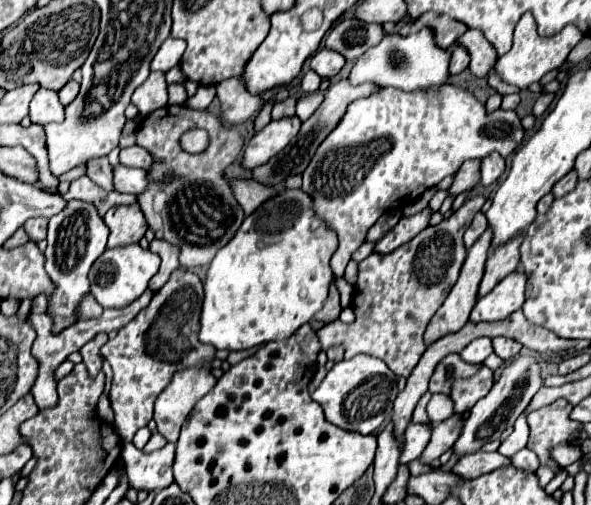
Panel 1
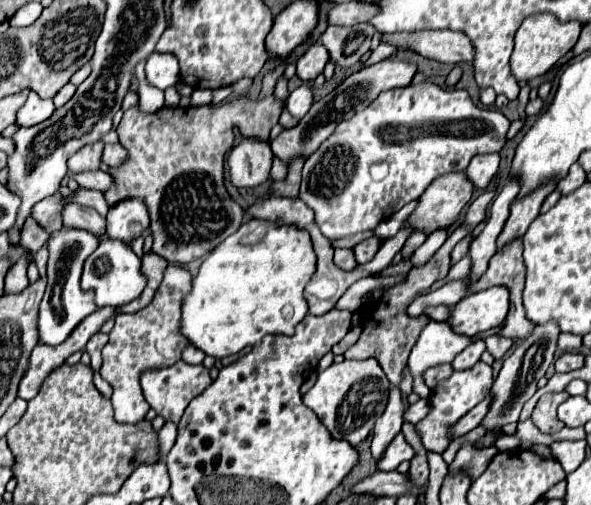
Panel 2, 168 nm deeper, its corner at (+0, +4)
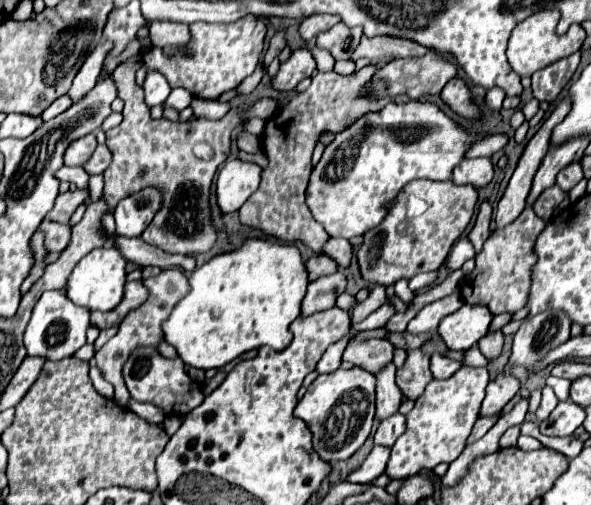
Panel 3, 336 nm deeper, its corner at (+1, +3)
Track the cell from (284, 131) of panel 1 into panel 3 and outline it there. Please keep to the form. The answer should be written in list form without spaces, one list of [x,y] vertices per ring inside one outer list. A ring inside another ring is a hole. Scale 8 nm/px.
[[[230,158],[218,172],[216,196],[222,212],[238,210],[260,186],[262,168],[254,162]]]

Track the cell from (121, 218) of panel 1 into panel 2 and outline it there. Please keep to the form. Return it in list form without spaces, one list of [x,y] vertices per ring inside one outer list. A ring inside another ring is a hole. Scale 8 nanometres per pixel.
[[[125,199],[107,213],[107,237],[131,243],[149,227],[149,213],[143,199]]]

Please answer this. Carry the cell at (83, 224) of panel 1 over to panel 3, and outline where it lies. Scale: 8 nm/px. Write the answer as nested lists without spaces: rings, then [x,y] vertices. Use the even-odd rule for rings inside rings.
[[[64,288],[48,290],[42,294],[42,298],[36,302],[36,306],[32,310],[32,318],[30,318],[26,334],[24,334],[24,346],[30,356],[44,356],[48,360],[62,360],[62,358],[72,356],[82,344],[86,344],[88,326],[90,326],[90,310],[76,306],[66,296]]]

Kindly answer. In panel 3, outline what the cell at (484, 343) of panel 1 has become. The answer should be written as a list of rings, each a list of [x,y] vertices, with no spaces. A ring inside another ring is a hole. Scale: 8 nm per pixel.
[[[434,354],[430,358],[430,370],[434,374],[434,378],[442,380],[442,378],[450,378],[456,370],[460,370],[464,364],[460,360],[452,360],[452,358],[446,358],[446,356],[438,356]]]

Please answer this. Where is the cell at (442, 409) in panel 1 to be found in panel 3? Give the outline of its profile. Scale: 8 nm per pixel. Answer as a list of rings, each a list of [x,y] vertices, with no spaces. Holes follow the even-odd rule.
[[[398,412],[392,418],[386,418],[384,422],[380,422],[380,426],[374,434],[374,444],[392,446],[404,432],[406,432],[406,416]]]

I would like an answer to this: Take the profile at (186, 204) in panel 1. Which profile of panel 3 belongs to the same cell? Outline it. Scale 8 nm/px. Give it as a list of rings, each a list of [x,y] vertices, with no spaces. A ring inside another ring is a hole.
[[[136,54],[114,70],[118,96],[124,100],[124,120],[120,126],[106,132],[106,146],[112,152],[112,164],[104,170],[104,200],[108,208],[114,210],[116,202],[122,198],[136,194],[144,186],[154,186],[162,192],[162,206],[150,226],[142,232],[144,242],[170,254],[194,256],[210,252],[218,238],[210,210],[210,186],[218,166],[230,154],[230,134],[240,118],[236,116],[236,108],[232,108],[220,120],[154,120],[144,102],[144,90],[136,84],[136,72],[140,66],[142,56]]]

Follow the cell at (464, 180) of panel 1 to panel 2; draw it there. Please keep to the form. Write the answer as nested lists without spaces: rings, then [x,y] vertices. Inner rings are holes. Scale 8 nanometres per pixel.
[[[449,173],[437,177],[419,197],[417,207],[403,223],[403,229],[415,229],[431,235],[439,229],[449,229],[457,223],[463,207],[471,201],[473,185],[465,173]]]

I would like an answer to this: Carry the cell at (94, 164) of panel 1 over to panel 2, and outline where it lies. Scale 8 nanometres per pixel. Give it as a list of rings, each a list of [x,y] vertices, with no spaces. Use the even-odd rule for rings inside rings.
[[[95,141],[93,145],[85,145],[73,157],[69,157],[67,167],[69,167],[71,173],[99,169],[99,165],[101,165],[101,153],[103,153],[103,141]]]

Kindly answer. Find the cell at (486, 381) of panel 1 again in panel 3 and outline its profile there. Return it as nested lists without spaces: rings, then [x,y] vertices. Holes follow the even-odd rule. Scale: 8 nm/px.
[[[462,366],[446,380],[432,380],[416,400],[408,418],[408,430],[392,446],[386,474],[390,478],[408,478],[422,468],[434,468],[440,462],[452,462],[466,446],[466,438],[478,418],[480,404],[488,386],[488,370]]]

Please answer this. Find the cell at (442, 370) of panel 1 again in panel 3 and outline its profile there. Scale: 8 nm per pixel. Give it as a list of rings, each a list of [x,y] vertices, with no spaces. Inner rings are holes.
[[[408,350],[408,360],[404,368],[396,372],[396,382],[402,388],[404,396],[416,400],[432,378],[434,376],[430,372],[428,356],[424,356],[420,350]]]

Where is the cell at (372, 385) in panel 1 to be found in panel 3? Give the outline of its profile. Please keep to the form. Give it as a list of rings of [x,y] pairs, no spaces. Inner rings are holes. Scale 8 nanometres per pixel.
[[[360,366],[338,368],[330,374],[320,374],[306,390],[304,398],[294,408],[314,434],[314,446],[326,462],[350,458],[370,436],[376,412],[376,376]]]

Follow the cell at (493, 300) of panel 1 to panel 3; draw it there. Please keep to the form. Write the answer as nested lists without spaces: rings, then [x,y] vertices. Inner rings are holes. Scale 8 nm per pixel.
[[[462,304],[460,310],[440,322],[438,334],[450,350],[468,350],[486,336],[492,318],[492,312],[484,304]]]

